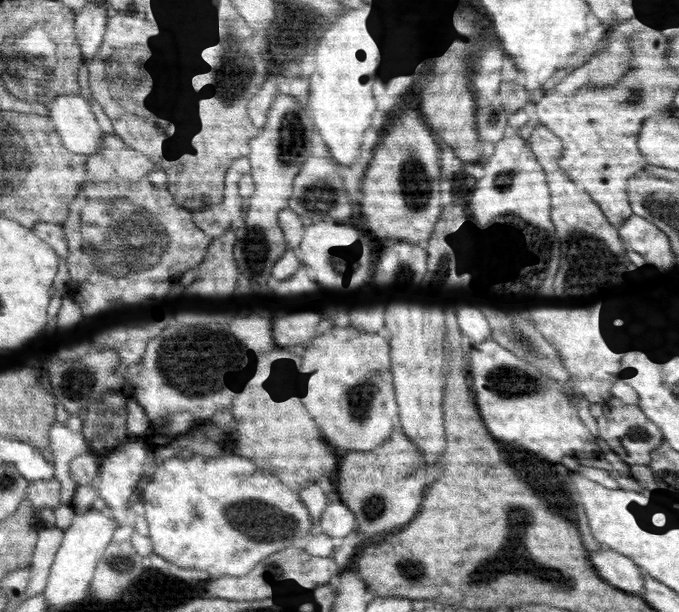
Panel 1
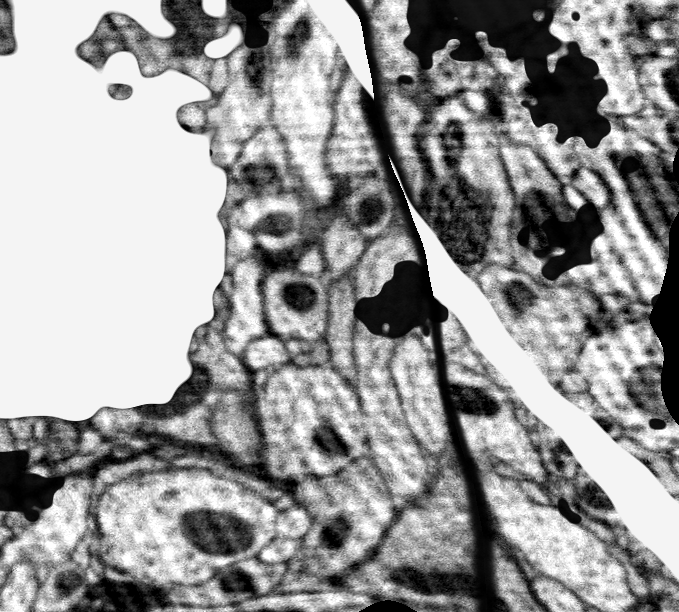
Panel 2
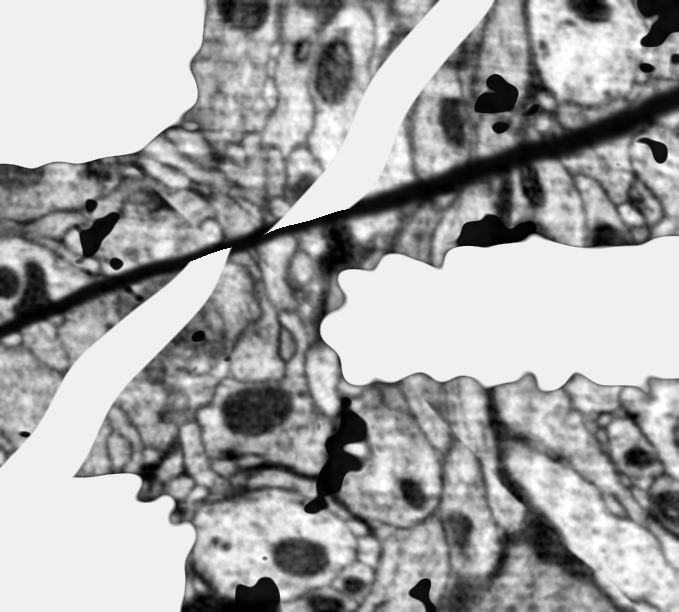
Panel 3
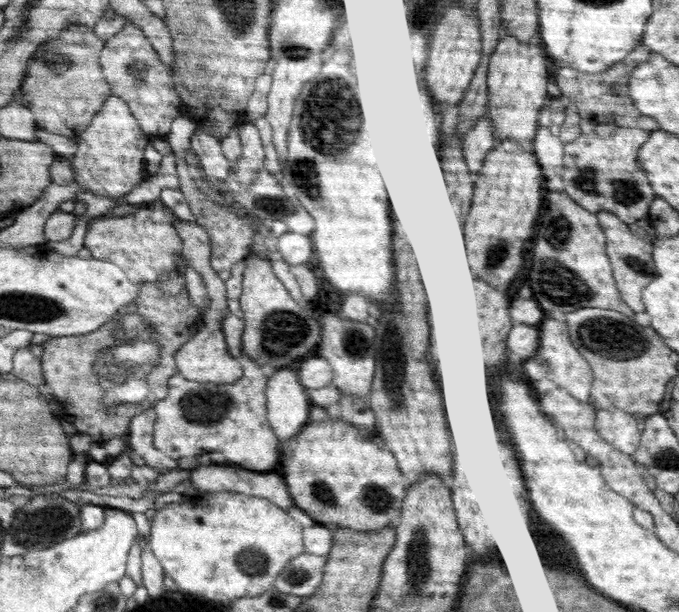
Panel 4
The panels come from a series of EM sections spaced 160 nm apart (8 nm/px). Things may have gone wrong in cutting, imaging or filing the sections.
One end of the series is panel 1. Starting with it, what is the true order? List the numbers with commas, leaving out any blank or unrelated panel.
1, 2, 3, 4

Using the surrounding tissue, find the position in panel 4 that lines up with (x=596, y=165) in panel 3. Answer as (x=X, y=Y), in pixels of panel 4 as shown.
(x=619, y=191)

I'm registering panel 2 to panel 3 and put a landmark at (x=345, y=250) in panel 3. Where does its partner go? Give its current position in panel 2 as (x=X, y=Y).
(x=279, y=264)

